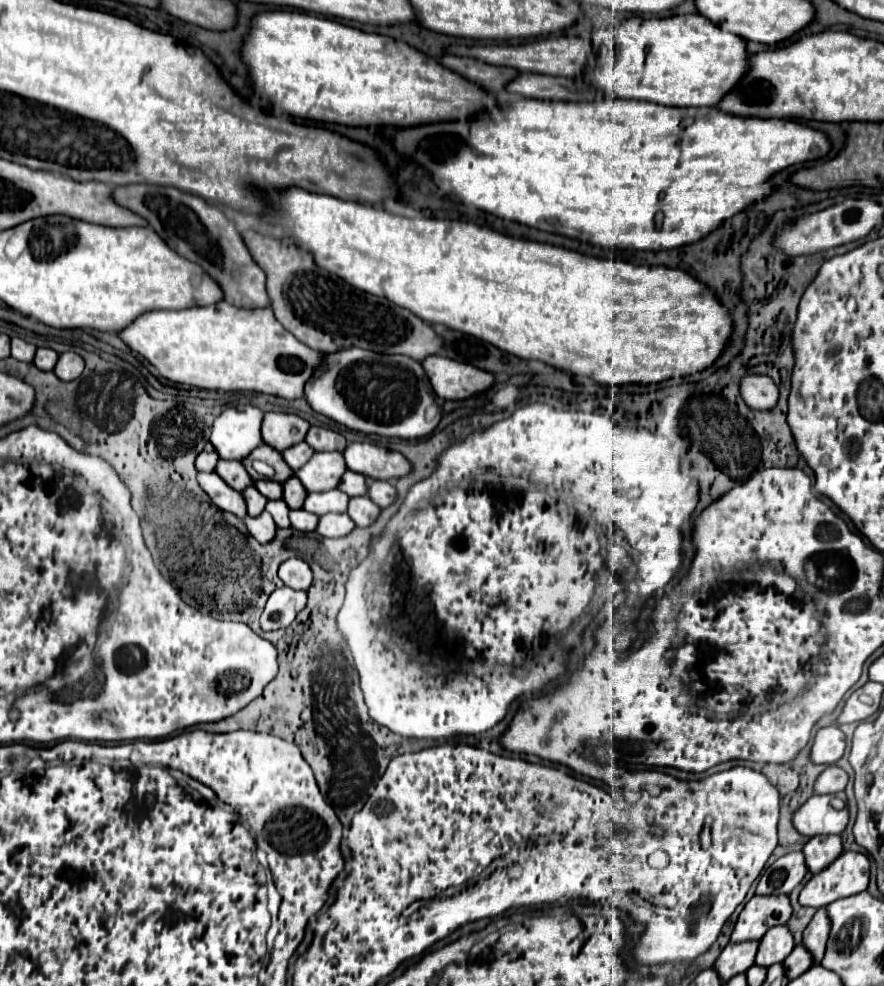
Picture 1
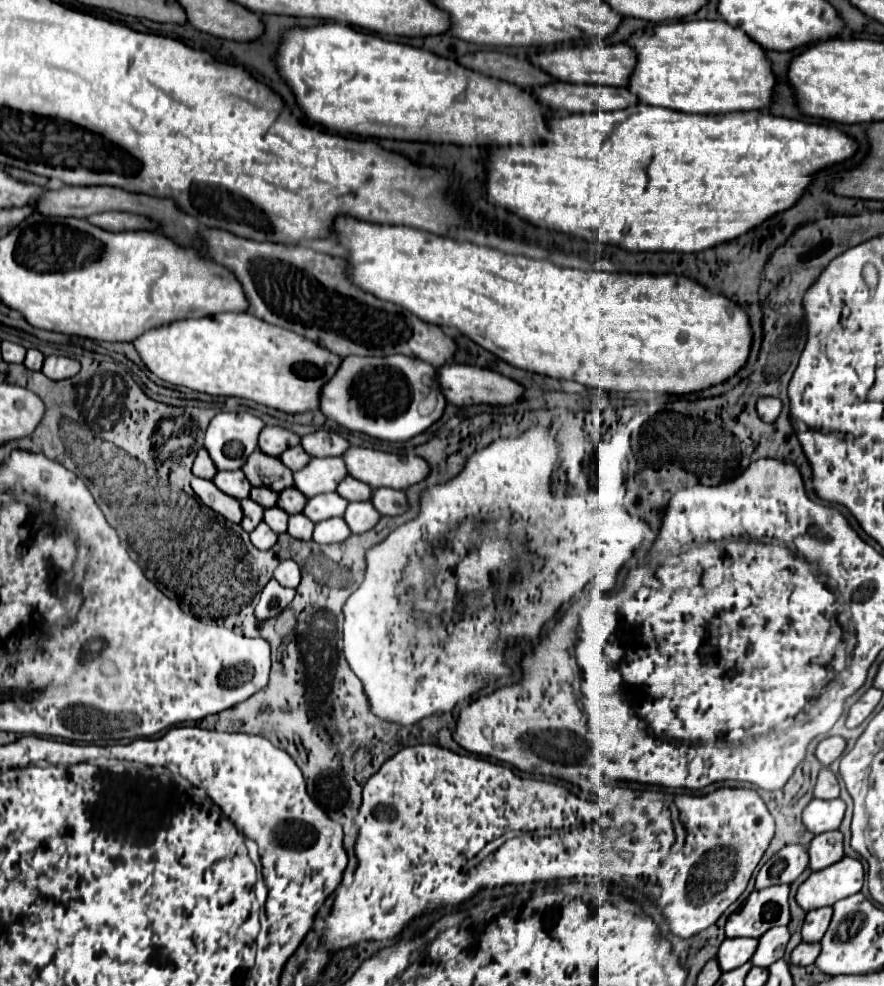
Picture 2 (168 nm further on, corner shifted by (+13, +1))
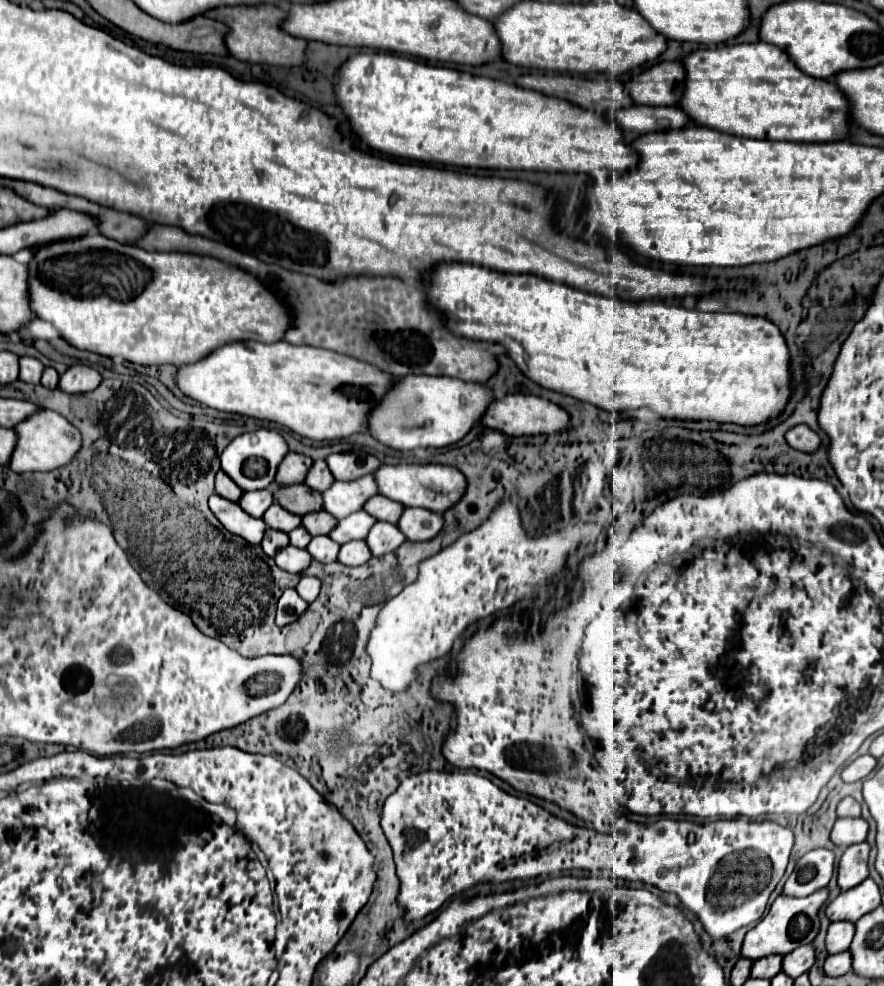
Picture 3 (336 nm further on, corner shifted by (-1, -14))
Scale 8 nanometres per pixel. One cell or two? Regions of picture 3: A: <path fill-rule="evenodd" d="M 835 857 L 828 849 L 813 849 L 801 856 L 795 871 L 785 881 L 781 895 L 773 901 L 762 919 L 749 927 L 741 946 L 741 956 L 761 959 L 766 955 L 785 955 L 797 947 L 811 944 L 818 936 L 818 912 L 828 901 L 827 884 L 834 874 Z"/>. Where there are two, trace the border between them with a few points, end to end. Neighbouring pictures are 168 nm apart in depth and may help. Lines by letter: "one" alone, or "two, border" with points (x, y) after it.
A: two, border (825, 887), (818, 888), (805, 896), (781, 895)

